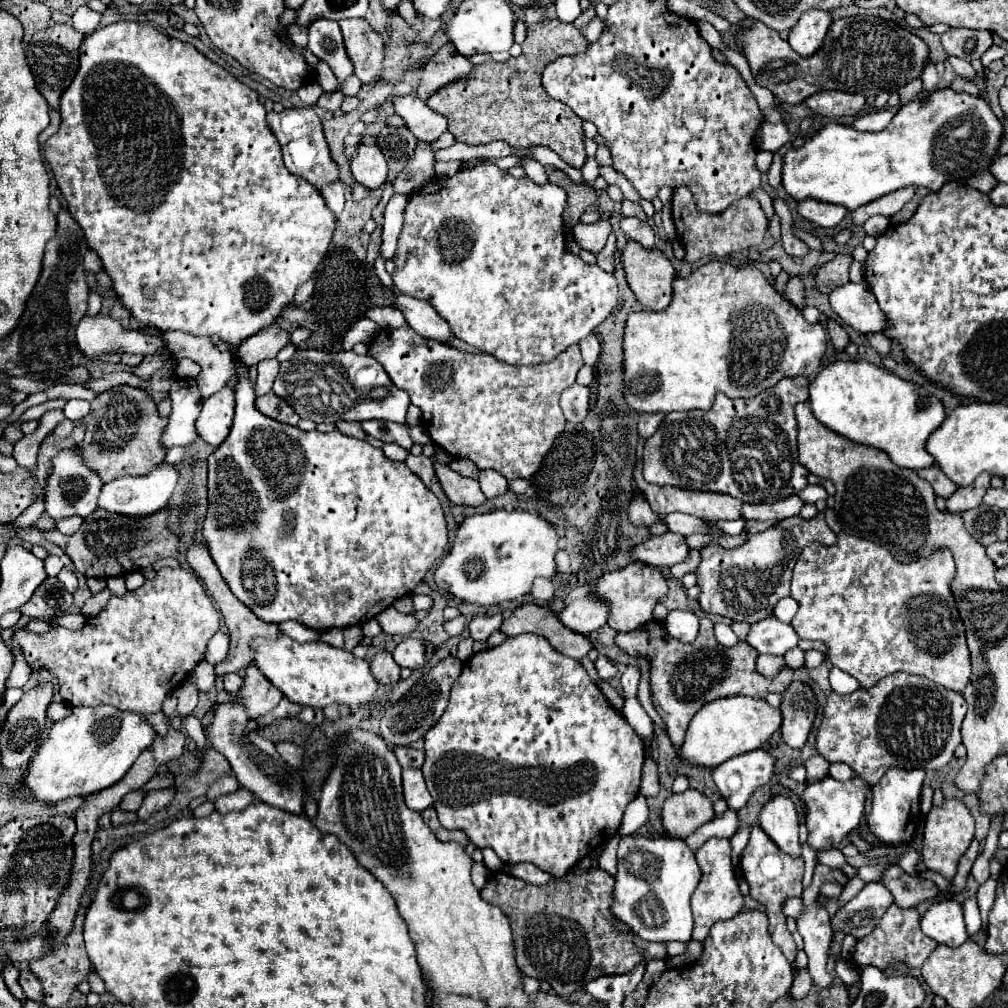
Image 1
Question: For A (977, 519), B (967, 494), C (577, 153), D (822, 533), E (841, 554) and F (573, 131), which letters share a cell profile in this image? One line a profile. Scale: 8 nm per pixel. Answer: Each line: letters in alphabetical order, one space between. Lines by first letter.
A
B
C F
D
E

